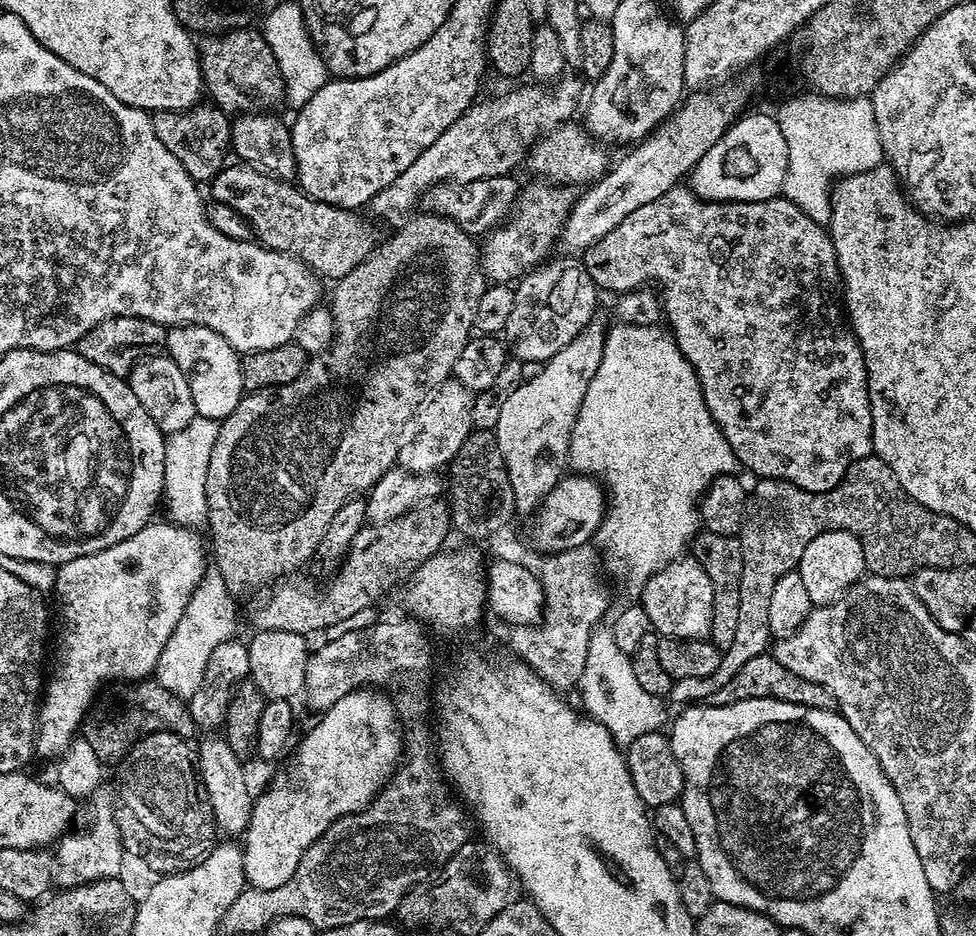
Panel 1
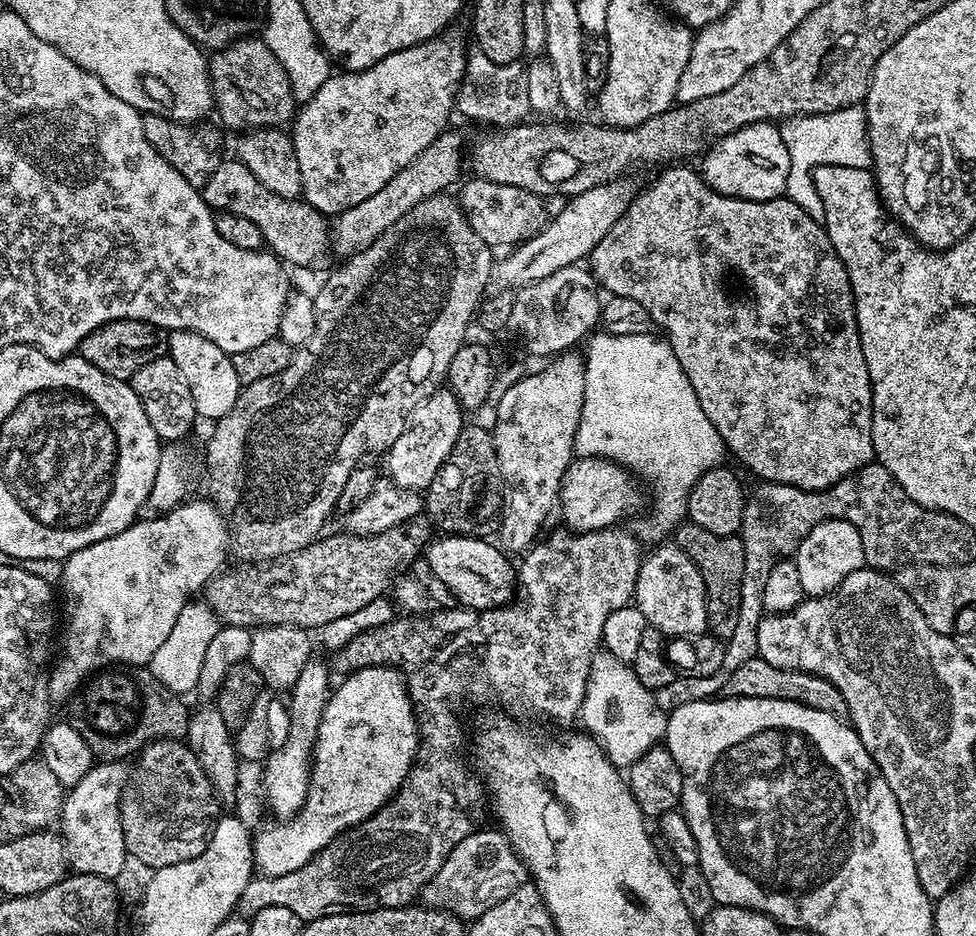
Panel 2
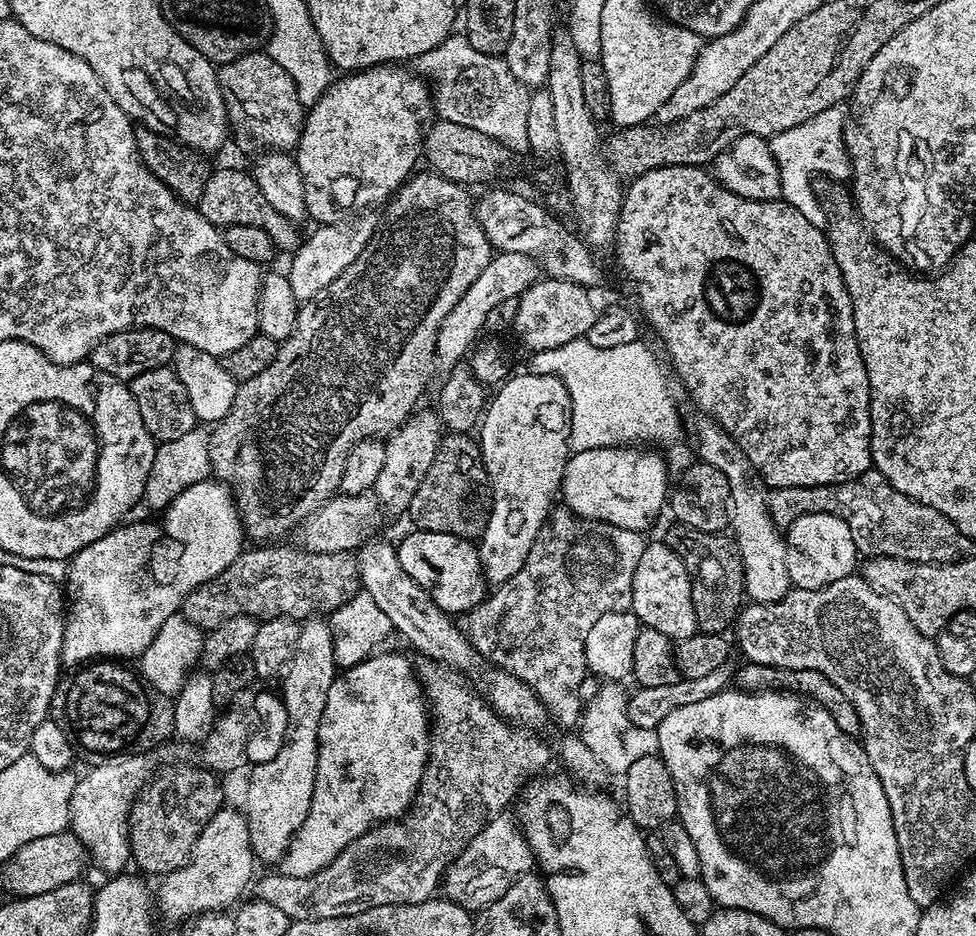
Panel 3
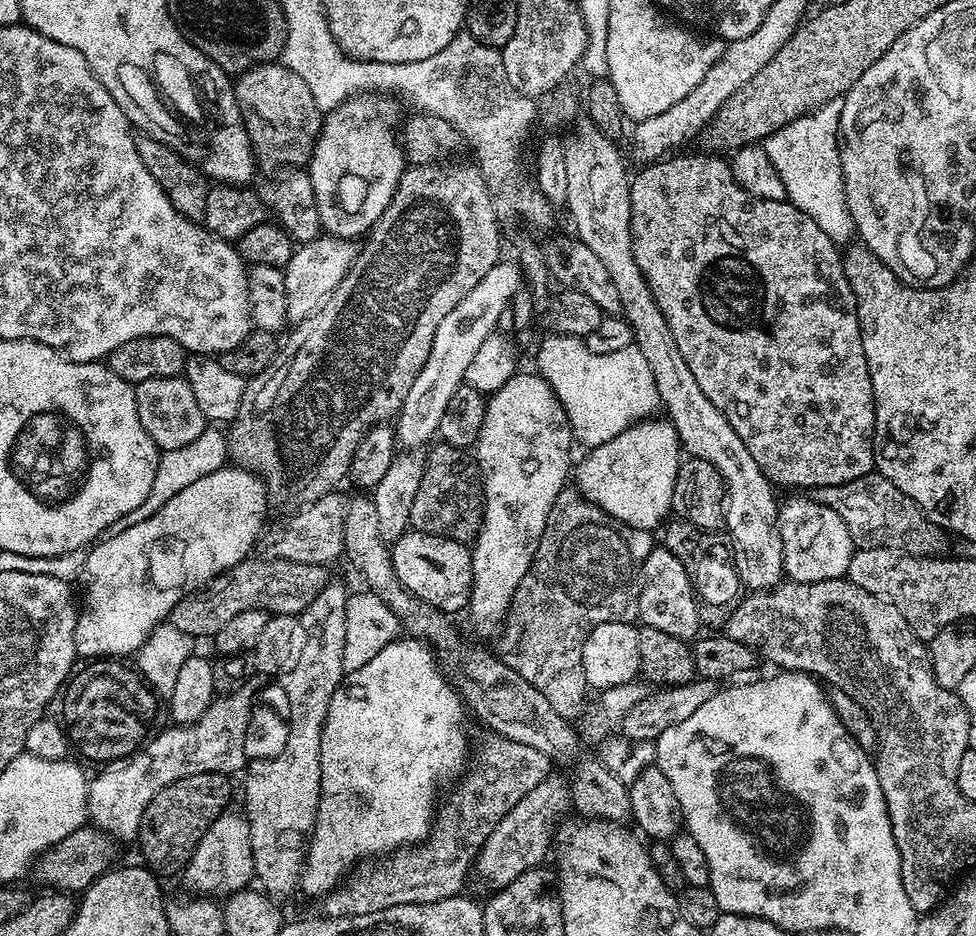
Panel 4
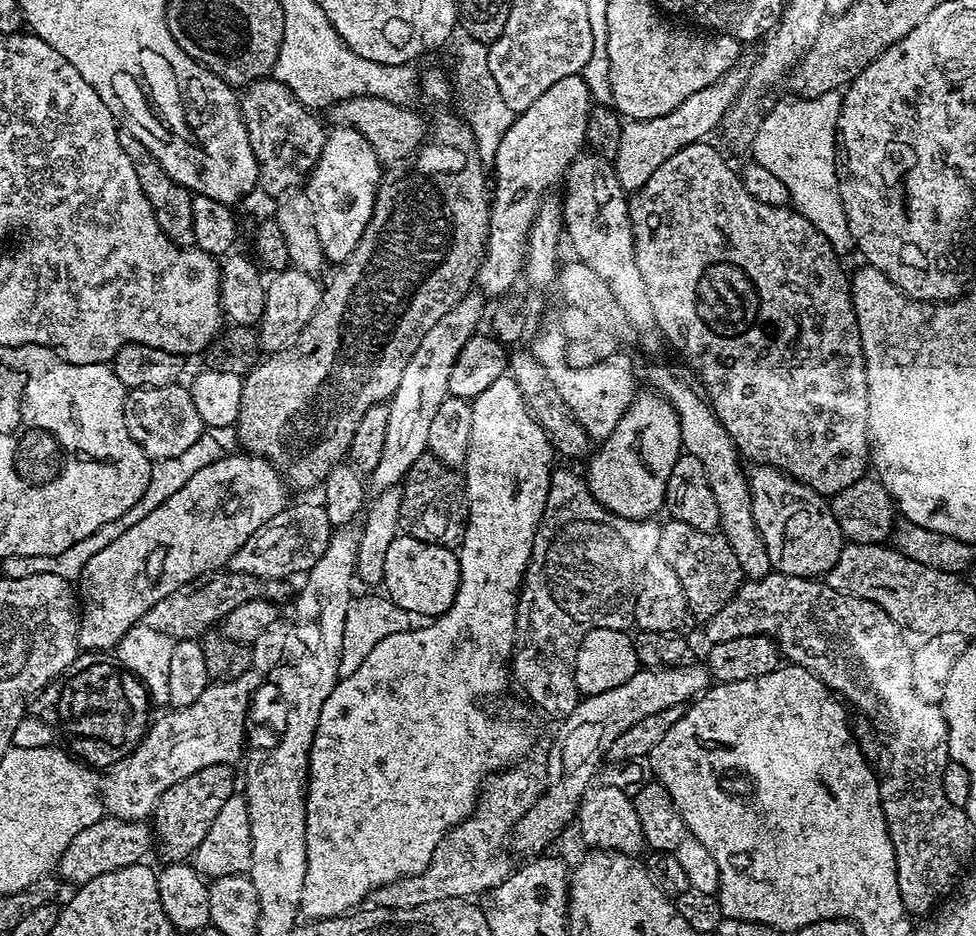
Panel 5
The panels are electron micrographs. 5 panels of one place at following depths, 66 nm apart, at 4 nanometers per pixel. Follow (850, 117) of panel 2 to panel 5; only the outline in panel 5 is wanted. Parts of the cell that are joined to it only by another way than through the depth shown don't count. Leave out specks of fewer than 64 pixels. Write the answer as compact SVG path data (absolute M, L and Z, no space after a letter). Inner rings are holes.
M839 91L827 92L821 96L810 96L807 98L791 98L792 100L778 99L771 105L770 111L764 117L762 126L758 126L758 134L754 138L750 149L754 154L755 163L766 166L782 186L786 186L788 199L791 207L802 213L818 231L824 235L826 242L838 254L852 252L854 245L850 234L849 223L843 209L842 198L839 194L840 176L836 172L838 168L838 139L836 135L836 123L840 117L840 102L842 99Z

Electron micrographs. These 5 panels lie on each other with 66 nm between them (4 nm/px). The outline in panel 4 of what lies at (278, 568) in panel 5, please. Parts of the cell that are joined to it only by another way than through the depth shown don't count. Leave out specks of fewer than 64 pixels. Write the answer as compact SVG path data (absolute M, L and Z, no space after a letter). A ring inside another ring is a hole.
M336 494L318 498L313 504L306 504L303 508L288 514L281 524L274 525L272 529L269 527L259 537L259 551L264 551L263 555L269 560L289 560L292 563L328 566L331 560L340 560L344 550L343 513L343 501L340 502Z

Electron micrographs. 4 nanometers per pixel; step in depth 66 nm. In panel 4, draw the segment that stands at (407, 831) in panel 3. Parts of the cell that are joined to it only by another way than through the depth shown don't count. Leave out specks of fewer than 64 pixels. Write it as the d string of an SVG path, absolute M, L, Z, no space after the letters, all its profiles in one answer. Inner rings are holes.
M488 734L480 744L480 753L477 756L475 753L474 763L459 777L457 788L449 794L445 804L443 801L439 805L428 839L385 855L369 863L372 864L369 868L357 867L343 883L323 897L323 915L357 916L390 910L390 906L429 904L461 895L464 875L473 871L476 855L486 838L490 838L494 826L498 826L534 786L549 779L548 756L543 748L522 746L522 742Z

